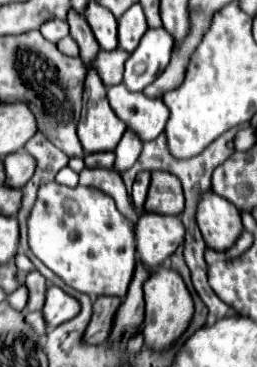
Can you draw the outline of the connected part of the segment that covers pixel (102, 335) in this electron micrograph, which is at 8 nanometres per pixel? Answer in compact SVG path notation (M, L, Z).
M107 295L97 297L93 301L93 315L83 335L83 341L87 345L99 345L107 341L119 305L121 305L119 297L107 297Z

